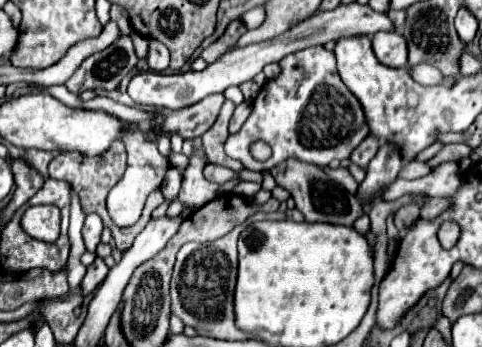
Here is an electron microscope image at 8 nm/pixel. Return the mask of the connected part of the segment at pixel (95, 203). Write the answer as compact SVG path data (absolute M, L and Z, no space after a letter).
M116 140L106 152L102 152L102 156L82 156L80 152L62 152L60 156L56 156L52 162L50 162L50 178L58 178L58 180L66 180L74 186L74 190L78 192L80 196L80 202L82 202L82 210L86 214L94 212L98 214L102 220L104 220L104 226L108 226L112 230L112 236L116 240L116 250L124 252L126 248L130 248L130 244L134 242L136 234L146 226L146 220L148 220L148 214L154 212L154 208L146 208L142 212L142 218L130 226L130 228L118 228L110 216L108 216L108 210L106 210L106 180L116 180L116 176L122 176L122 166L126 166L126 150L124 150L124 144L120 140Z

